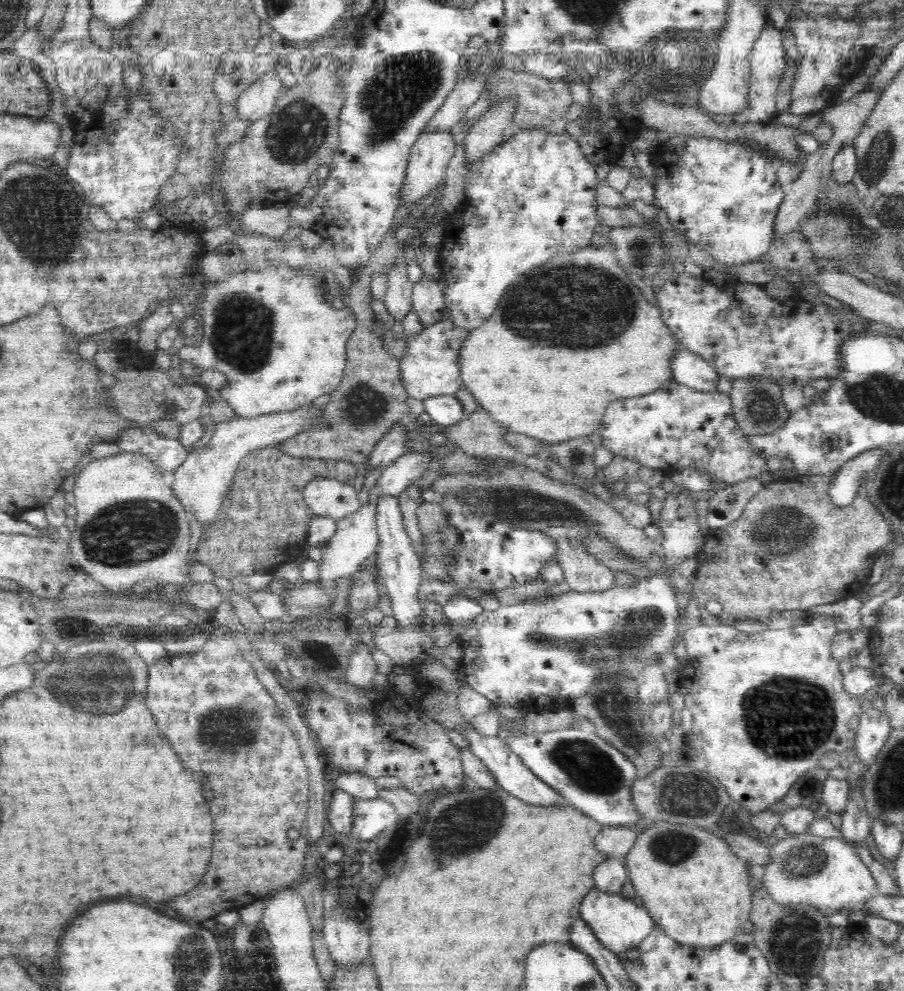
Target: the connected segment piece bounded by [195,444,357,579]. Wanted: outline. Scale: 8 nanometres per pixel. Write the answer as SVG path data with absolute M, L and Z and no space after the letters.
M278 444L252 450L238 464L234 480L228 486L221 504L222 510L218 512L212 524L203 527L195 560L207 564L212 568L214 575L227 579L234 578L238 574L248 576L254 573L274 573L281 565L296 559L301 550L307 549L305 538L309 522L315 514L303 499L304 486L317 478L331 478L352 484L356 478L356 470L357 464L347 460L294 458L282 451Z

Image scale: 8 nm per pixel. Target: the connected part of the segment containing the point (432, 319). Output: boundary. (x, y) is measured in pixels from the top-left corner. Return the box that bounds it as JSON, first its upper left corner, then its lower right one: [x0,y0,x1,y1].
[411,274,446,328]

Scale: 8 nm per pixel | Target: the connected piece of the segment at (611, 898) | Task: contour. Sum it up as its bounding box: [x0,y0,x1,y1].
[578,887,656,954]

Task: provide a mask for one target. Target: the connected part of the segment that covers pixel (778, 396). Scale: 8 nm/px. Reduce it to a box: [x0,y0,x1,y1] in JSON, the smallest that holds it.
[730,379,791,435]

